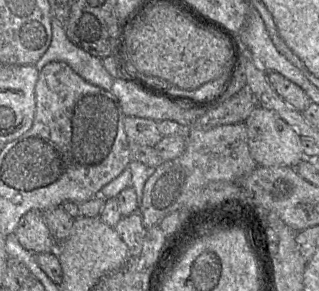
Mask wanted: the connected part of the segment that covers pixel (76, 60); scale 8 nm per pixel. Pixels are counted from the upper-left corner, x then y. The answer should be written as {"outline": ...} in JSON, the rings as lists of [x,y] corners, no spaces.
{"outline":[[[52,17],[52,39],[48,49],[35,64],[40,71],[46,64],[53,61],[62,61],[85,81],[104,90],[110,90],[114,78],[102,64],[102,59],[92,56],[83,49],[74,45],[66,36],[64,27]]]}

